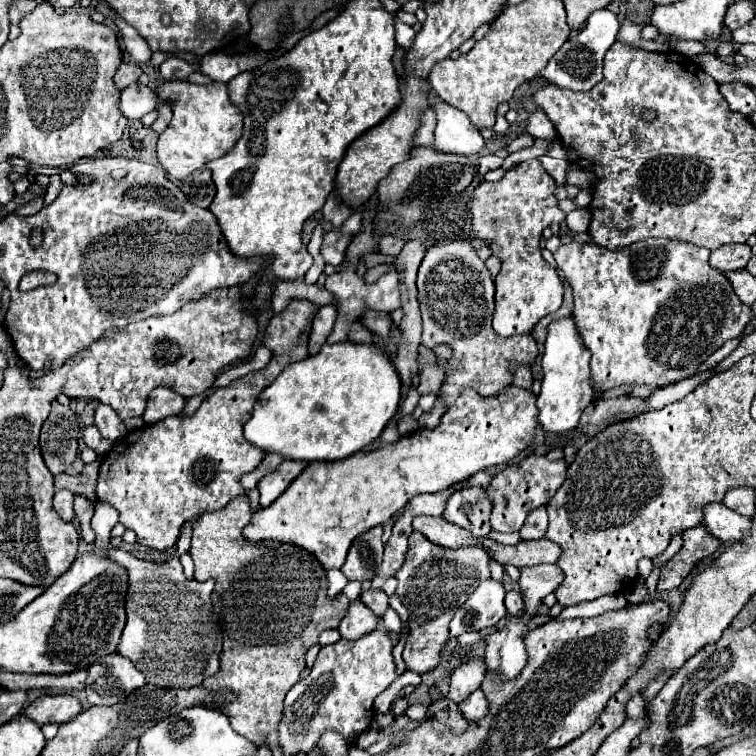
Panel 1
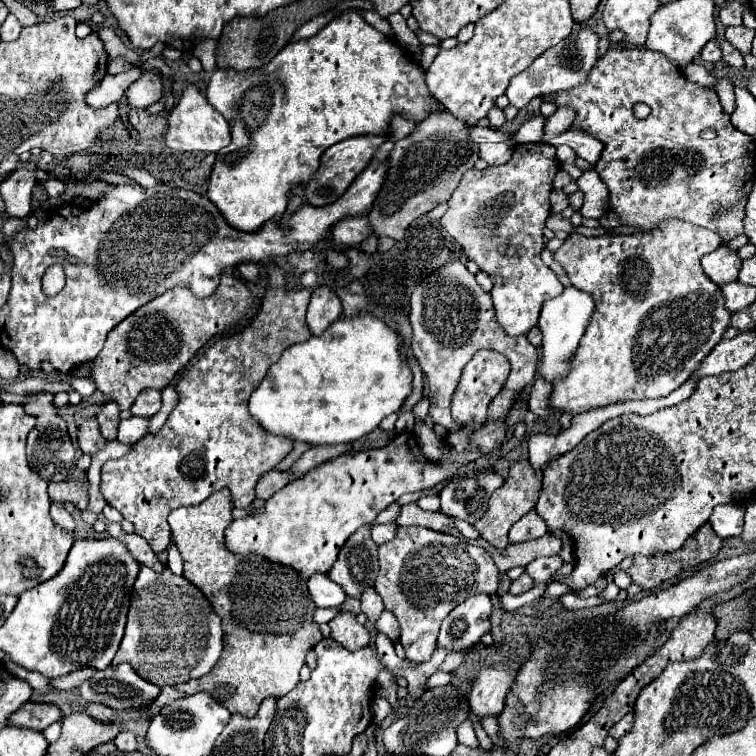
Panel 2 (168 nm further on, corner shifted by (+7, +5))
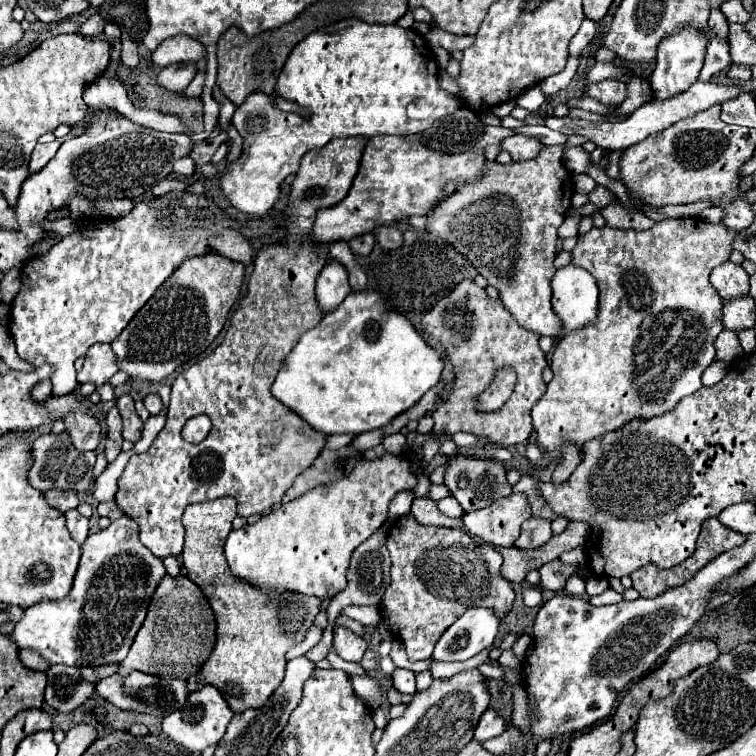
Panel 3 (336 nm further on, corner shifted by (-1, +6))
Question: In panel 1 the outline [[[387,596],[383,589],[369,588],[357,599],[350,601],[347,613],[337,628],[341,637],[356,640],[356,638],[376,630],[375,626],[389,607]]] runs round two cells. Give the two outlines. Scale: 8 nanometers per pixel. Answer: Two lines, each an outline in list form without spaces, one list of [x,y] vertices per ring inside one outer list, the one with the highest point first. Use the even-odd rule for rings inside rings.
[[[371,589],[365,590],[358,597],[365,604],[375,612],[378,618],[383,617],[383,613],[389,607],[388,595],[383,591],[383,589]]]
[[[358,597],[350,601],[347,613],[339,623],[337,630],[341,633],[341,637],[347,640],[356,640],[356,638],[376,630],[375,626],[377,626],[379,619],[375,612],[365,606]]]

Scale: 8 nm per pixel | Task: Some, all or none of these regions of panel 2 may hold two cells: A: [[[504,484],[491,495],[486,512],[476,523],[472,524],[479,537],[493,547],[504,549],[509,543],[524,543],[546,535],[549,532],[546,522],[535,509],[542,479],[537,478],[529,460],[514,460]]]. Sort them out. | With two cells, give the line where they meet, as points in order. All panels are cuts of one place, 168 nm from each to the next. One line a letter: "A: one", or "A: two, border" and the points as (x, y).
A: two, border (534, 509), (529, 510), (509, 529), (509, 542)

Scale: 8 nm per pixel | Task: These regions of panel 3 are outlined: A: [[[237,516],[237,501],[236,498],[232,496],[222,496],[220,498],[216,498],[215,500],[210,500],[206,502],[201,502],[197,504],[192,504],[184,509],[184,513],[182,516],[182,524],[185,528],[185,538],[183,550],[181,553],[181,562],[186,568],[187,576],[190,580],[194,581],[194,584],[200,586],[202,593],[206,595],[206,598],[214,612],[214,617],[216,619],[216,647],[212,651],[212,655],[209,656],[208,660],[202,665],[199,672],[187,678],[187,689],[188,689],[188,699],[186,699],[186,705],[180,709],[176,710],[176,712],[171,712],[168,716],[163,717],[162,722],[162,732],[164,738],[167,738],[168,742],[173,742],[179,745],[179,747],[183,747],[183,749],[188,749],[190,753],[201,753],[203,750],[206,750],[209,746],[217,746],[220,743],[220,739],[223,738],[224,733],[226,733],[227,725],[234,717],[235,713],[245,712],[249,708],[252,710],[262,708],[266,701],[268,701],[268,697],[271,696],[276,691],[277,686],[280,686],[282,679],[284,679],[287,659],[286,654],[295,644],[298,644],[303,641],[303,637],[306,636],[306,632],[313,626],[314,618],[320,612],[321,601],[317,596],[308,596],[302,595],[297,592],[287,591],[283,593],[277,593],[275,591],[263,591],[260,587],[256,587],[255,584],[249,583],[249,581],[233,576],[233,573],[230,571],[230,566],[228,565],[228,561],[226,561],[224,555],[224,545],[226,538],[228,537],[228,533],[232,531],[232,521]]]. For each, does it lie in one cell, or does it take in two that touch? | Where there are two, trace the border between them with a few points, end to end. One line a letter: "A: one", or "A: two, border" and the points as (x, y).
A: two, border (189, 693), (199, 689), (204, 684), (211, 684), (218, 690), (234, 713)

